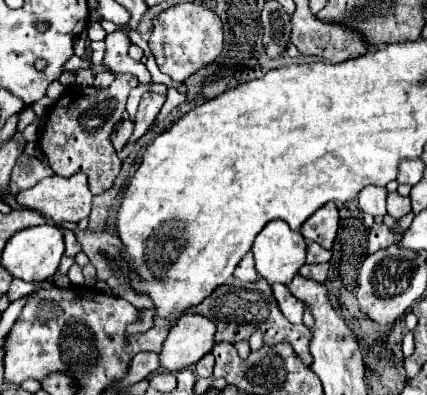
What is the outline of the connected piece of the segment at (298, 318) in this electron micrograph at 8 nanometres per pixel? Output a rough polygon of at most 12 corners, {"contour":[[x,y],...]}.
{"contour":[[281,283],[273,293],[283,315],[291,323],[303,323],[307,305],[293,297]]}

